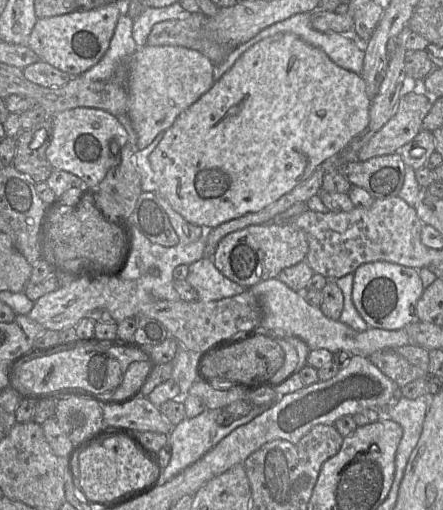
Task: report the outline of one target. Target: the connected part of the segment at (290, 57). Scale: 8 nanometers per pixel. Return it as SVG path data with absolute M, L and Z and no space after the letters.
M289 32L266 37L247 49L207 92L182 111L173 124L163 132L161 141L149 156L154 182L157 184L156 192L165 197L184 219L198 226L216 227L244 214L258 212L307 180L317 167L344 149L361 133L369 123L370 105L371 99L367 95L362 76L338 66L322 49Z

